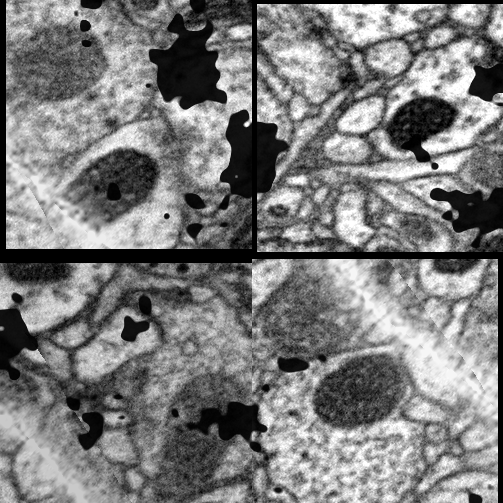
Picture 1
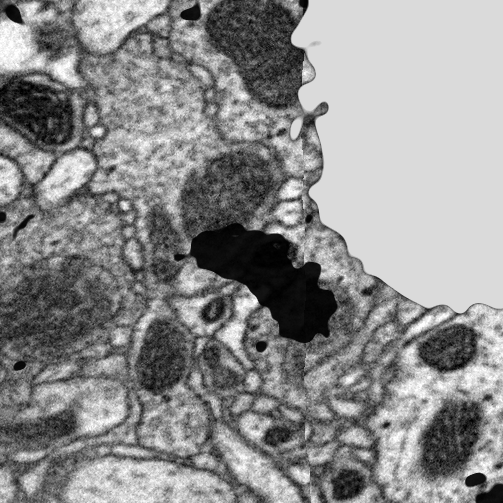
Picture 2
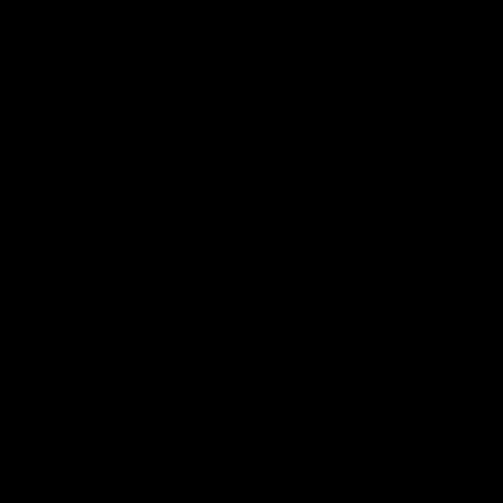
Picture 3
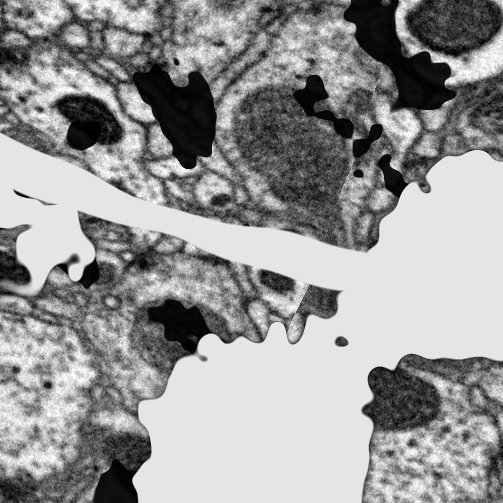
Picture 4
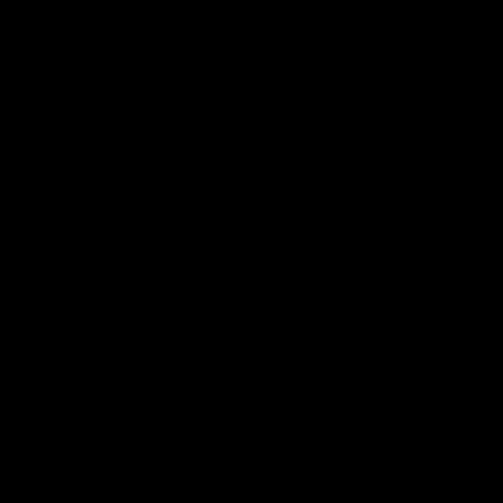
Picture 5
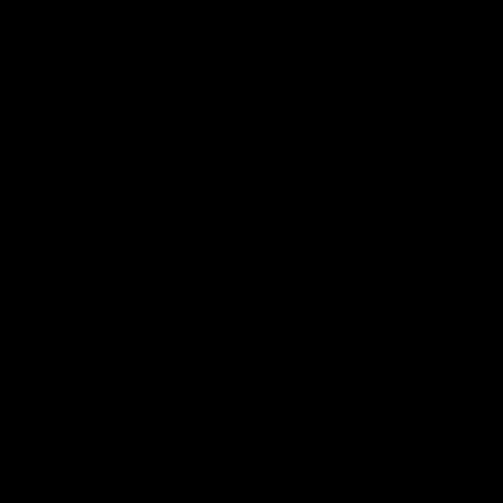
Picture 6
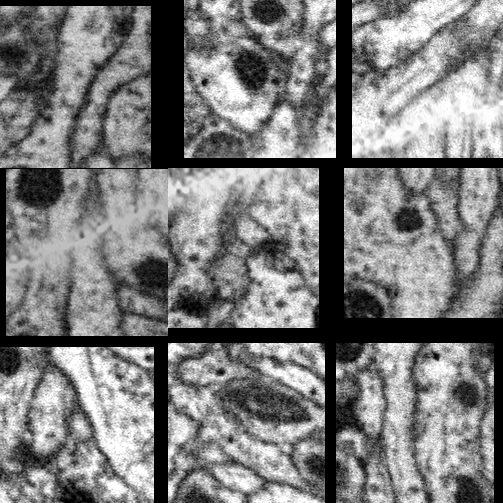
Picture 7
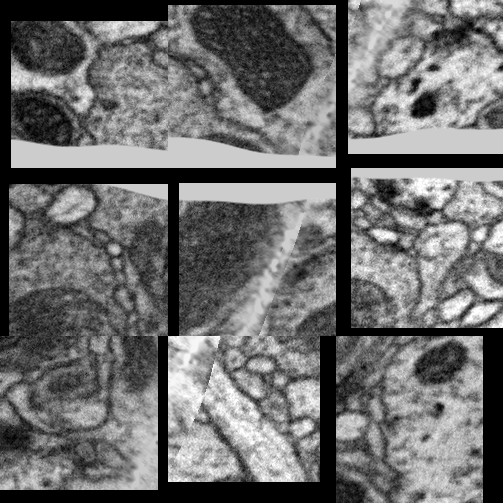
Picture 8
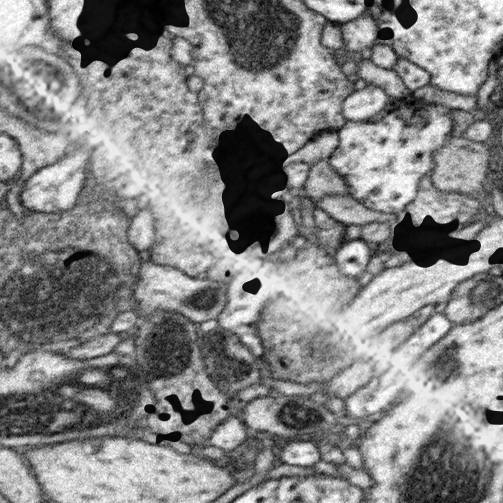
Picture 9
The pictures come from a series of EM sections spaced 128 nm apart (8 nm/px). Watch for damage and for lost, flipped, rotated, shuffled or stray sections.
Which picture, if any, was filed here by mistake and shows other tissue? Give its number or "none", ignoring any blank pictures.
7

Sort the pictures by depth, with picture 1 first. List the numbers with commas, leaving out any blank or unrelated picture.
1, 4, 8, 2, 9

